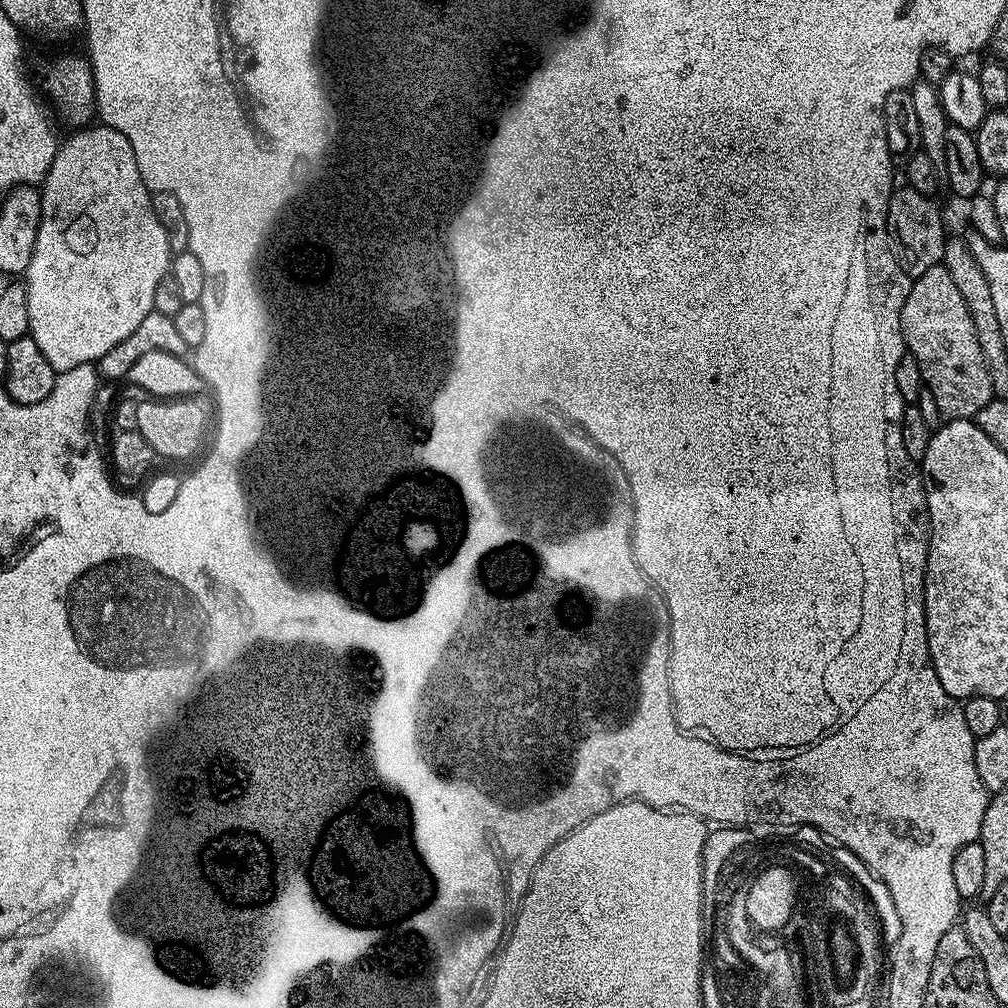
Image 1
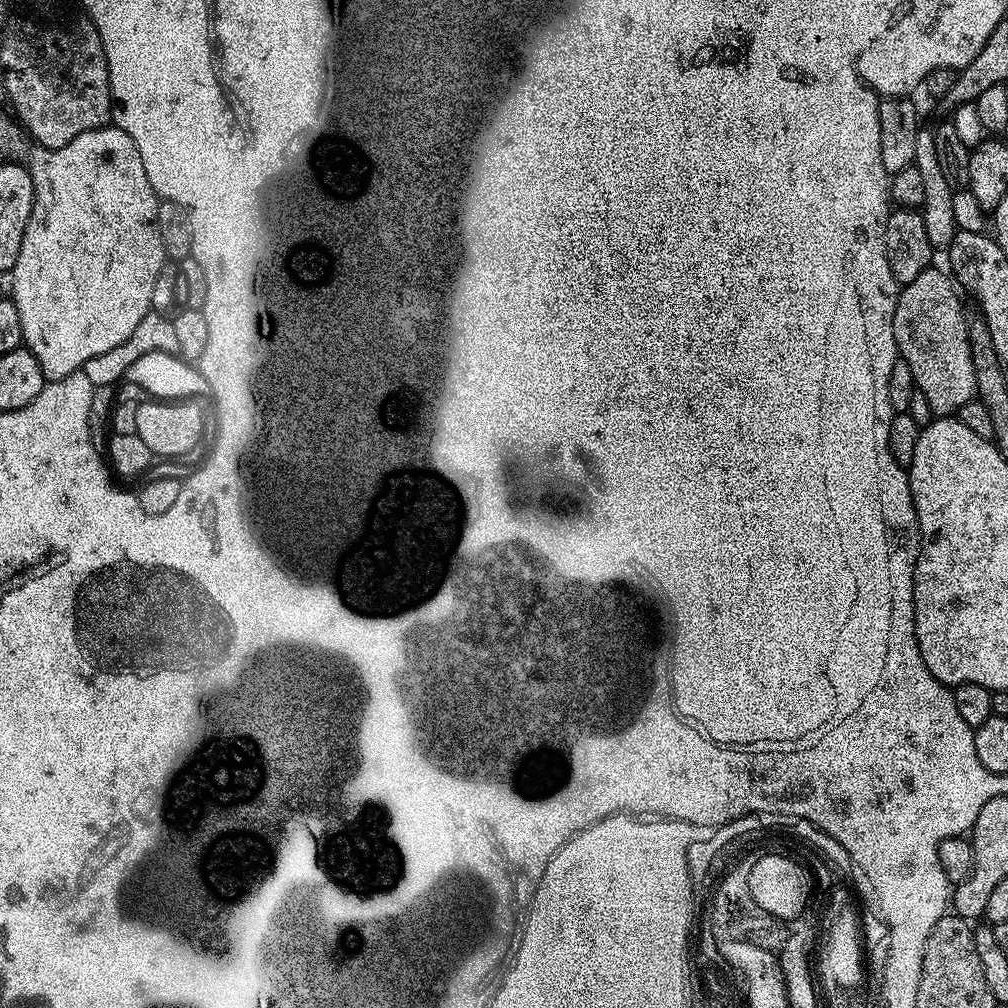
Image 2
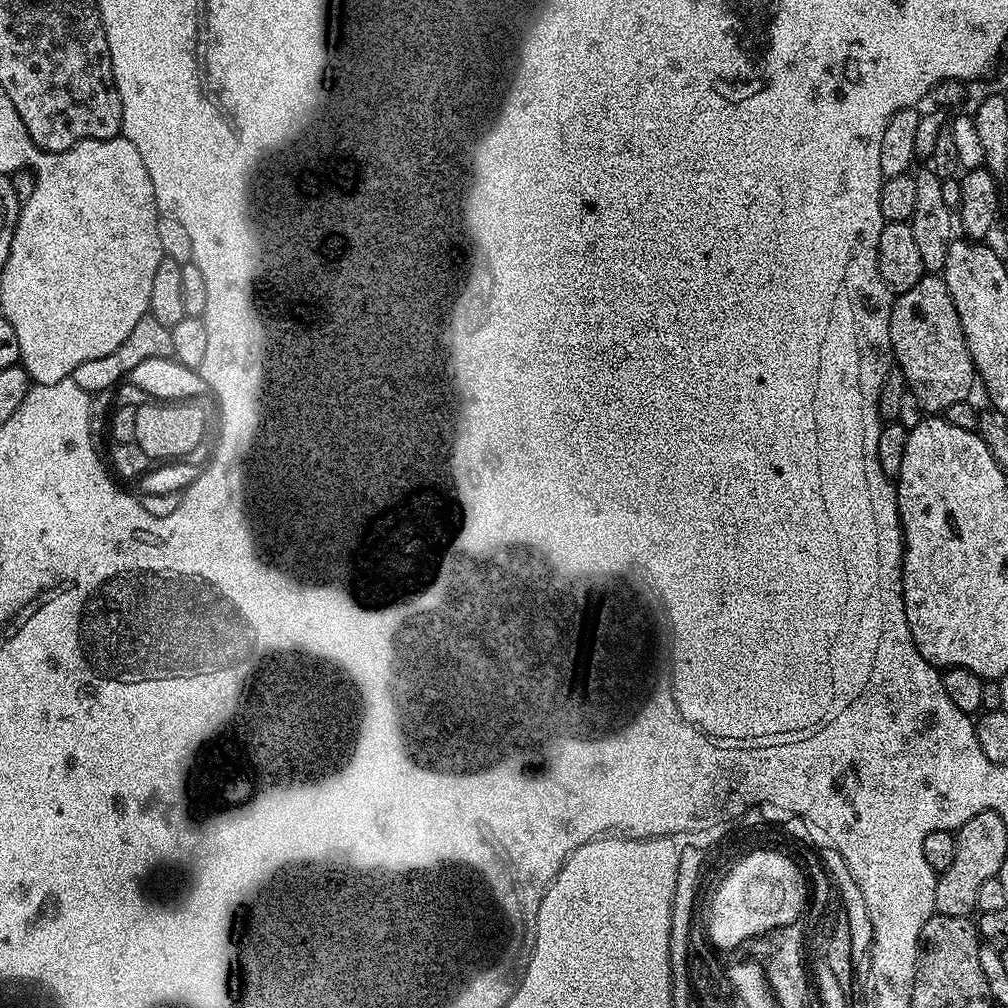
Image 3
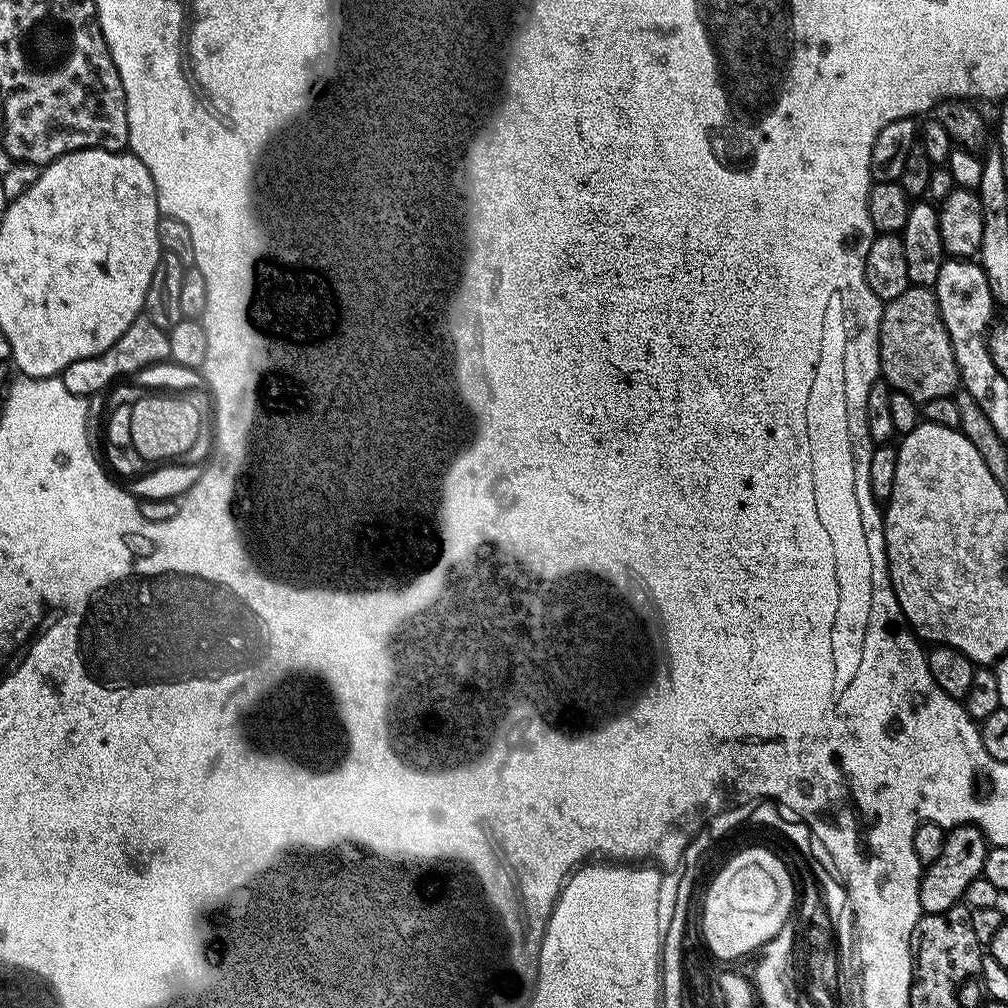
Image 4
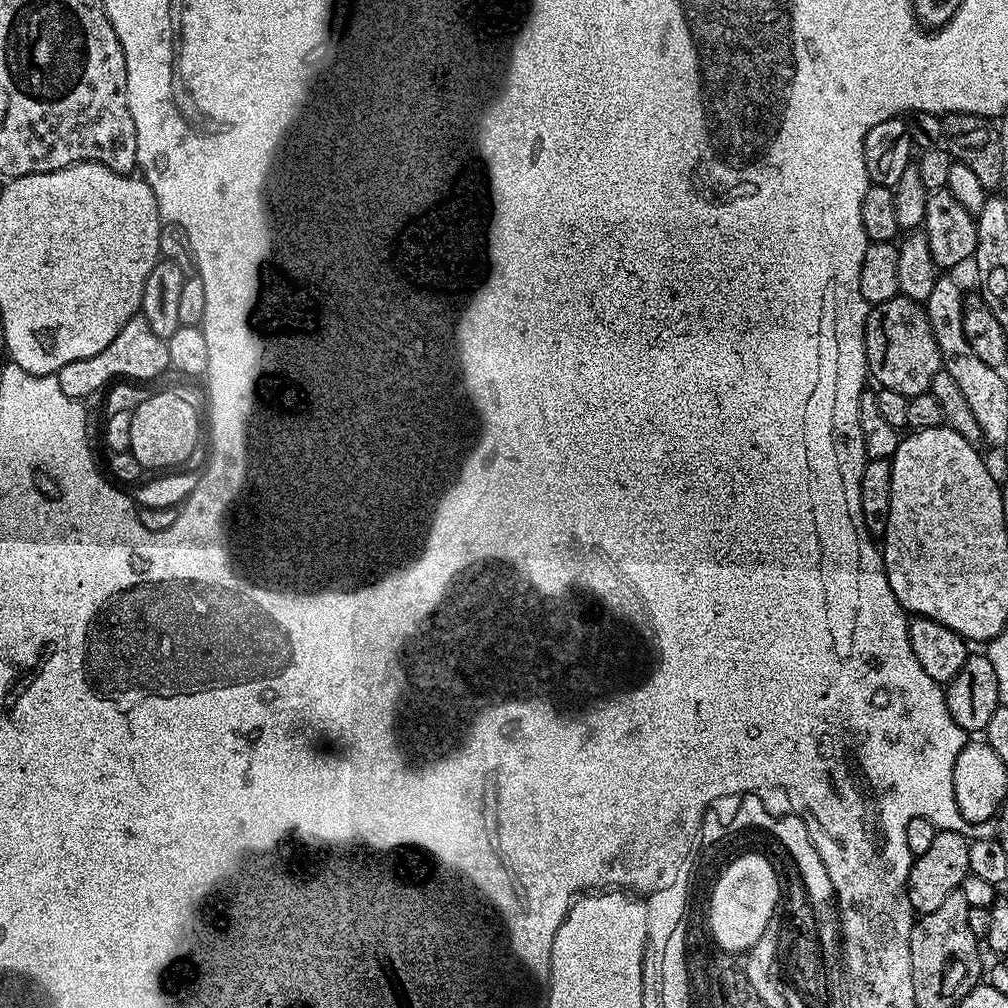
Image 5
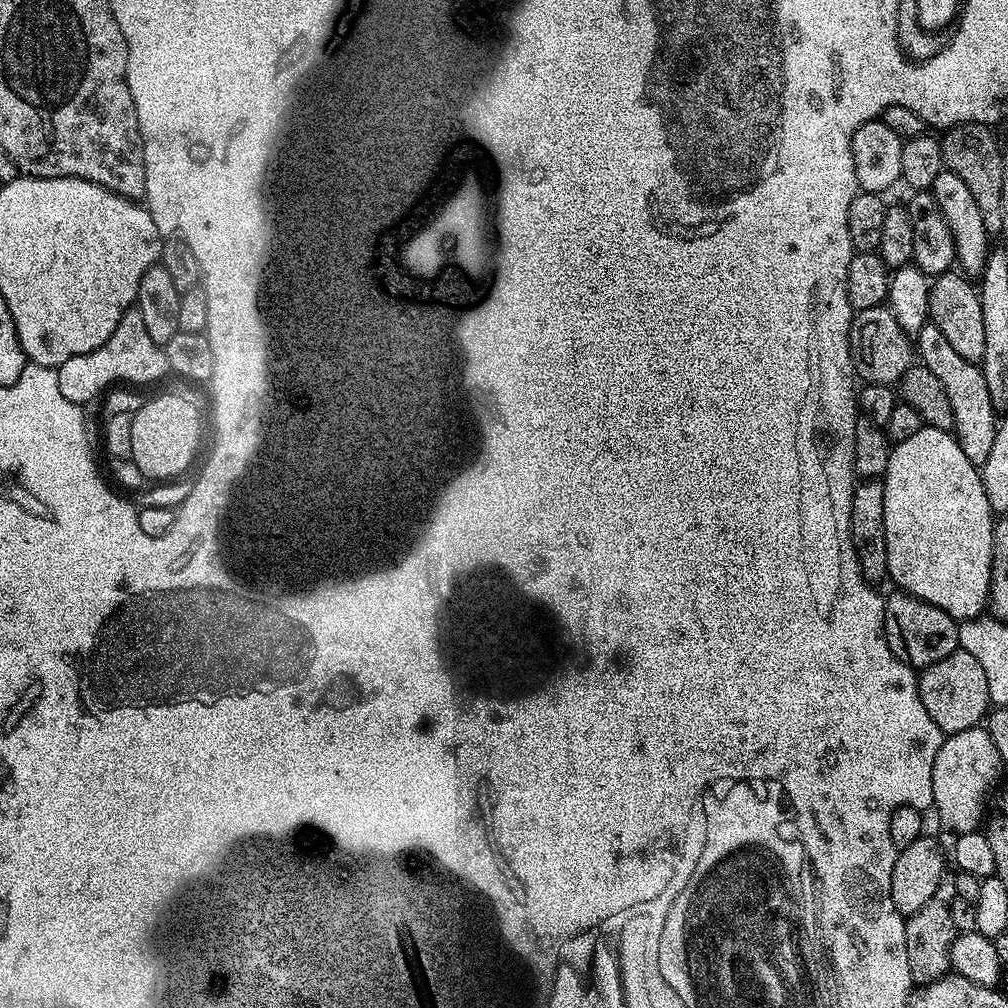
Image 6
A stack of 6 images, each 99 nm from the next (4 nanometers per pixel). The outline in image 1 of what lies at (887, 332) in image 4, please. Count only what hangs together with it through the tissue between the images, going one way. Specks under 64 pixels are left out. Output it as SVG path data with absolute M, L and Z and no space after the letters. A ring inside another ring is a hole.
M943 263L913 279L900 321L907 355L918 362L927 395L932 395L943 419L975 418L978 410L994 399L992 379L986 358L982 358L982 346L978 346L978 334L974 334L974 318L970 318L970 310L966 310L966 302L962 302L962 290L958 290L954 278L950 278L950 270L946 270Z

